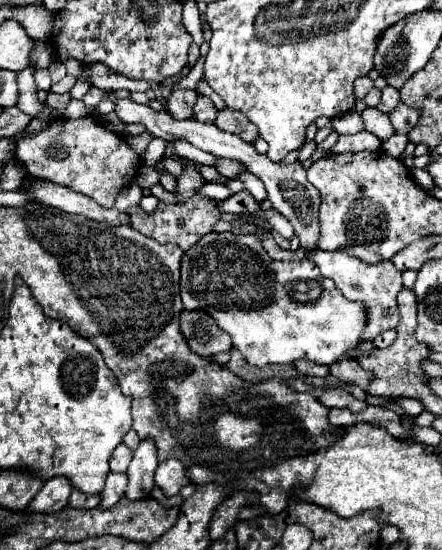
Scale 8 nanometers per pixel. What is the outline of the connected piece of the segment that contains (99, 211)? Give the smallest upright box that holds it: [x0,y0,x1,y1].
[25,181,131,225]

